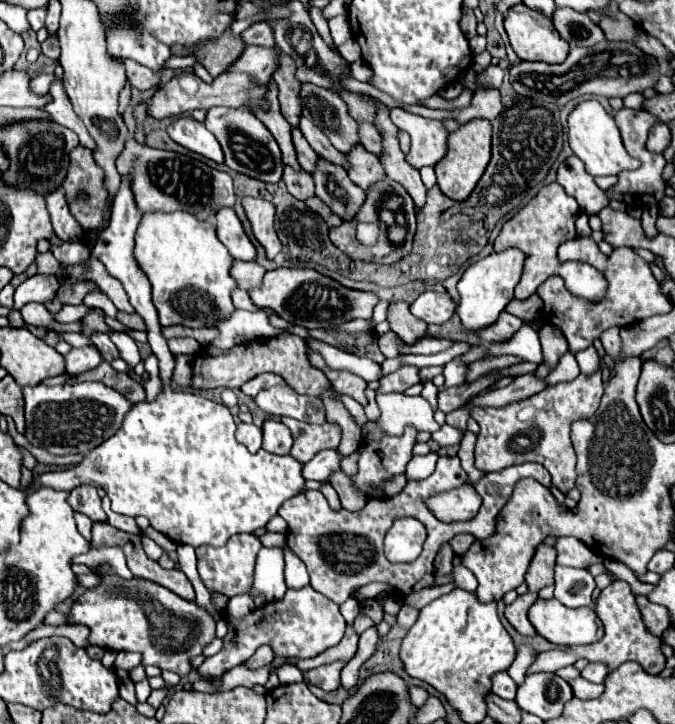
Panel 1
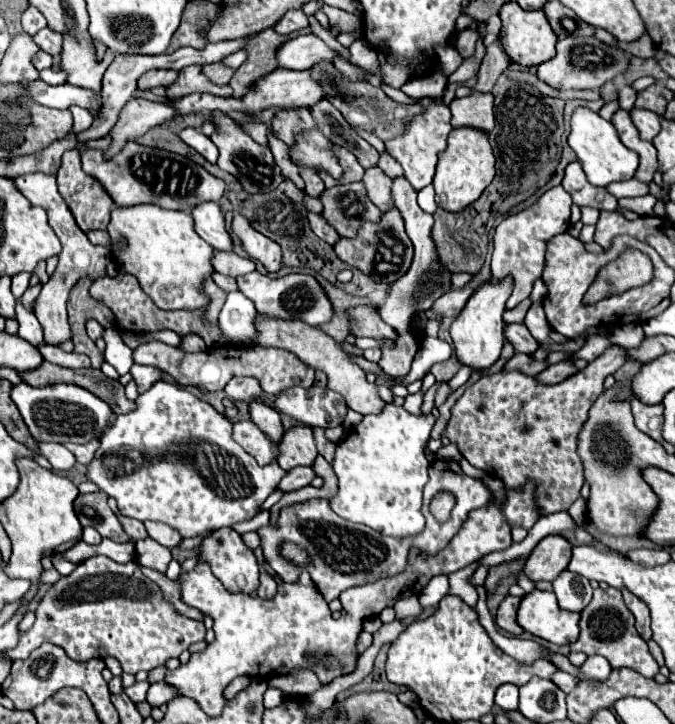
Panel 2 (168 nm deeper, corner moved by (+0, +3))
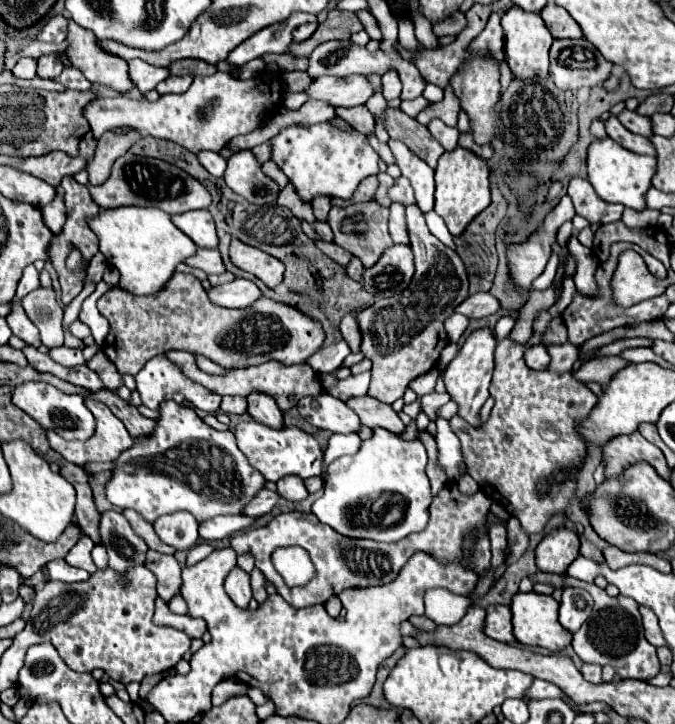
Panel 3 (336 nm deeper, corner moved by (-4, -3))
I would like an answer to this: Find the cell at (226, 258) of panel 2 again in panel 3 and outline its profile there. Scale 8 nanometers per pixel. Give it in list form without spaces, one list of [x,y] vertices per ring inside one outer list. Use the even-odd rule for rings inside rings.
[[[198,249],[192,257],[184,259],[184,263],[190,267],[204,269],[208,275],[210,273],[224,273],[224,265],[222,265],[222,257],[220,257],[218,249]]]

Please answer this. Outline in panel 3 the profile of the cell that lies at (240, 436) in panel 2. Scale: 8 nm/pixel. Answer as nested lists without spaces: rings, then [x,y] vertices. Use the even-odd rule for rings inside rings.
[[[244,421],[236,425],[236,443],[238,449],[246,455],[248,463],[262,473],[266,481],[276,483],[286,475],[298,475],[300,479],[318,477],[322,473],[322,447],[312,433],[302,431],[300,427],[282,427],[272,429],[256,421]]]

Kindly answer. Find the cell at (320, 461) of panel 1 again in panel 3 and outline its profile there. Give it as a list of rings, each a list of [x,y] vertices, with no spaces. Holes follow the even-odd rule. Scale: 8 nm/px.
[[[262,489],[262,491],[256,493],[256,497],[254,497],[250,503],[246,503],[246,505],[242,507],[240,515],[246,515],[246,517],[260,517],[260,515],[268,513],[268,511],[276,505],[278,499],[280,499],[280,495],[278,495],[276,491]]]

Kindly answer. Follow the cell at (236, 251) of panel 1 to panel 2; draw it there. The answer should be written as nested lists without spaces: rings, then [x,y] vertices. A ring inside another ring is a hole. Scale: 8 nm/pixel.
[[[206,203],[192,209],[196,231],[216,251],[232,251],[234,243],[226,229],[226,219],[218,203]]]

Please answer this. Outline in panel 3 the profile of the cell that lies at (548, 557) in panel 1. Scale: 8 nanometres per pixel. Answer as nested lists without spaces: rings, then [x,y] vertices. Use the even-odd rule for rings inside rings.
[[[558,527],[544,535],[536,547],[536,565],[540,571],[562,575],[568,565],[580,555],[580,539],[576,531]]]

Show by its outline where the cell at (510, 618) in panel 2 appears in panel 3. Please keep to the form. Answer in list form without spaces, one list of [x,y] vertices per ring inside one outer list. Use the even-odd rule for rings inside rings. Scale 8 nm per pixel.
[[[490,605],[490,607],[486,607],[484,631],[486,631],[486,635],[490,635],[490,639],[496,639],[496,641],[512,645],[516,639],[512,635],[510,609],[506,605]]]

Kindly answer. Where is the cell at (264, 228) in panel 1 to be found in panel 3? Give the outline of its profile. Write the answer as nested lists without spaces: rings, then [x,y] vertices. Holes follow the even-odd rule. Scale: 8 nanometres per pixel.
[[[232,239],[230,243],[230,261],[238,269],[258,277],[270,289],[282,283],[282,275],[284,275],[282,263],[278,263],[272,255],[266,255],[254,247],[246,247],[244,243],[238,243],[236,239]]]

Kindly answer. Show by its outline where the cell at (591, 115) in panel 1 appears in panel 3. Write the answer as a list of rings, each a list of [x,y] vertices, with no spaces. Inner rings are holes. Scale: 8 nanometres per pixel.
[[[594,139],[588,149],[588,181],[600,195],[600,199],[608,203],[620,203],[624,207],[644,211],[646,209],[646,193],[652,187],[652,177],[656,173],[658,159],[652,155],[636,155],[626,151],[612,139]]]

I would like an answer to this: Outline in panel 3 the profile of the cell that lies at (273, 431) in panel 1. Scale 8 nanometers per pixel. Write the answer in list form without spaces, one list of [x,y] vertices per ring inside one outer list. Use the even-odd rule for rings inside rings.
[[[250,393],[246,397],[246,401],[248,401],[248,413],[252,415],[254,421],[270,425],[270,427],[282,427],[284,425],[282,411],[280,411],[280,407],[276,405],[276,401],[270,395]]]

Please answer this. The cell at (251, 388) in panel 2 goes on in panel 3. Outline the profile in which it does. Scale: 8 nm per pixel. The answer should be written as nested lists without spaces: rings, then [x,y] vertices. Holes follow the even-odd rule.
[[[224,397],[220,409],[226,415],[244,415],[246,413],[246,399],[244,397]]]

